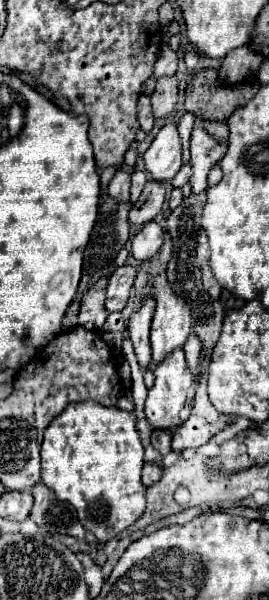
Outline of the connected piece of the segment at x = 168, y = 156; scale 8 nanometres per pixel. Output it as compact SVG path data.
M166 120L166 124L156 134L154 142L144 154L144 166L148 174L154 180L168 182L182 164L182 144L176 130L176 124L172 120Z

